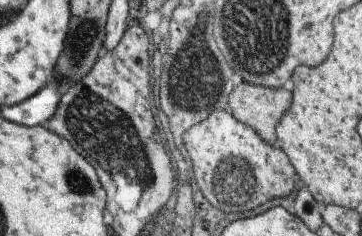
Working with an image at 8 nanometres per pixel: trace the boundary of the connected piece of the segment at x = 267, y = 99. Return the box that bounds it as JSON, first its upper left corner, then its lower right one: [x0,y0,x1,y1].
[227,83,291,145]

